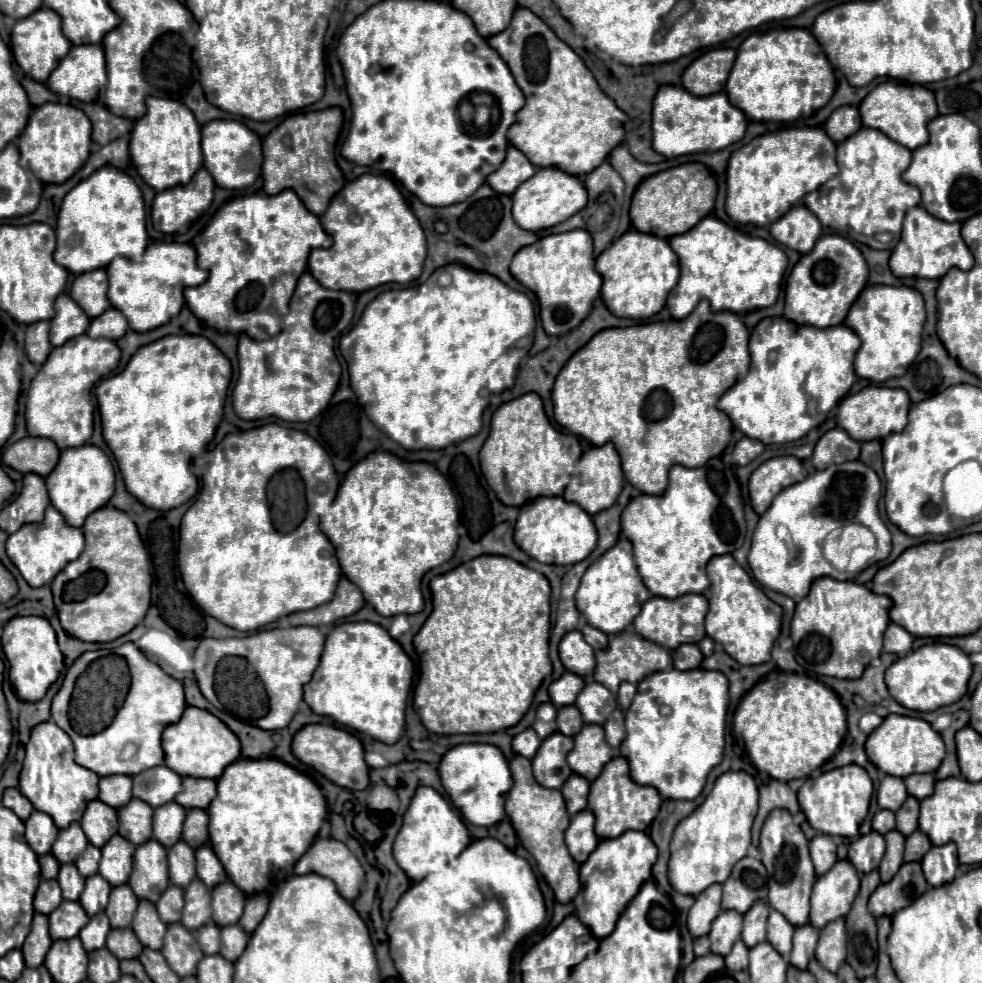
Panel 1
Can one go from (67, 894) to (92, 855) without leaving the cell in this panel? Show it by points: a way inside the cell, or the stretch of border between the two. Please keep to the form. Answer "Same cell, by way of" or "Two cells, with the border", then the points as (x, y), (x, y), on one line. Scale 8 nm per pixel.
Two cells, with the border (75, 863), (76, 868), (78, 868), (78, 872), (80, 872), (80, 874), (85, 879)

